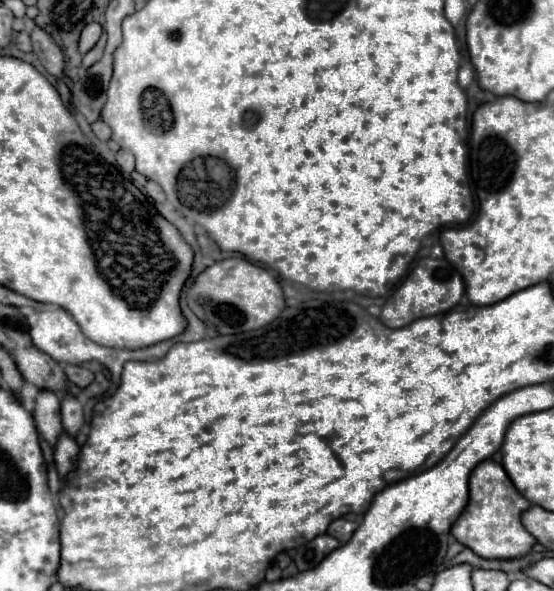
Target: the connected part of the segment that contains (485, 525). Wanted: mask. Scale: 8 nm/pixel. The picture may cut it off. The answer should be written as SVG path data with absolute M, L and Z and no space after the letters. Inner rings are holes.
M484 460L470 474L470 502L450 532L460 544L468 546L482 558L518 558L536 542L520 522L520 514L528 506L530 502L510 482L502 464Z

